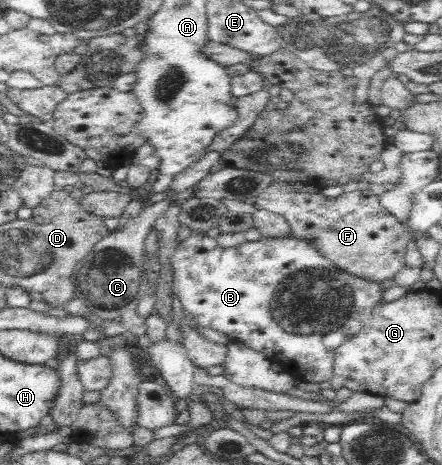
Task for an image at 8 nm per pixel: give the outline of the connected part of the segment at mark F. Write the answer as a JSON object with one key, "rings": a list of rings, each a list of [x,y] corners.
{"rings":[[[281,181],[266,189],[260,198],[254,202],[257,208],[265,209],[270,213],[280,215],[291,229],[291,236],[306,239],[332,260],[338,268],[364,279],[384,282],[395,277],[396,273],[406,266],[405,257],[408,254],[408,245],[411,244],[410,232],[396,215],[381,205],[379,197],[368,189],[357,190],[353,193],[342,193],[338,198],[325,197],[321,192],[305,193],[296,191],[292,182]]]}

